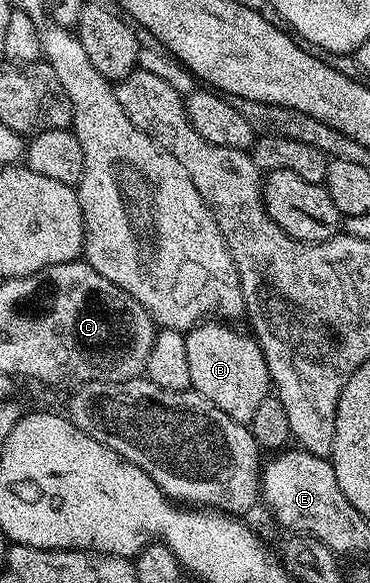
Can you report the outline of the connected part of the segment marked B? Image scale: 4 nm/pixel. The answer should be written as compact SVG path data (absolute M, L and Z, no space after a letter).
M205 320L192 327L184 334L186 340L186 361L190 363L191 389L197 390L214 408L226 412L236 422L245 424L251 423L258 404L270 396L270 379L268 376L268 365L264 359L262 348L251 333L243 334L240 330L235 330L235 325L225 324L220 320Z

